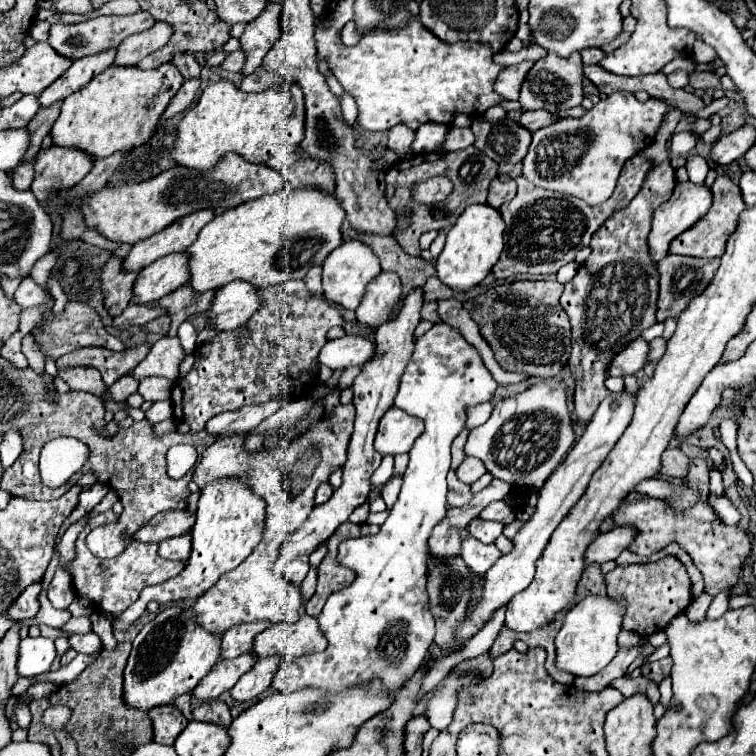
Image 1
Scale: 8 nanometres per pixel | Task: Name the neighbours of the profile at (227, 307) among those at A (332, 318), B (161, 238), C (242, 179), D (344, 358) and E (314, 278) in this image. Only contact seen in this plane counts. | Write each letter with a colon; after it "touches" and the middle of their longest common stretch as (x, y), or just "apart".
A: touches (257, 308)
B: apart
C: apart
D: apart
E: apart

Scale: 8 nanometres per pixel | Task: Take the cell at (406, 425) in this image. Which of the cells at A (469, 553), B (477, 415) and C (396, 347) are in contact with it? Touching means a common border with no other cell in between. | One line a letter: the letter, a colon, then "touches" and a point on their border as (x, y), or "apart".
A: apart
B: apart
C: touches (376, 433)

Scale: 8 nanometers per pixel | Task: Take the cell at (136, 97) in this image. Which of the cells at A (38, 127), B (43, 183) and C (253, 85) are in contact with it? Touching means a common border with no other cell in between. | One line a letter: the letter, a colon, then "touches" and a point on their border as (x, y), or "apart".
A: touches (56, 119)
B: touches (77, 149)
C: apart

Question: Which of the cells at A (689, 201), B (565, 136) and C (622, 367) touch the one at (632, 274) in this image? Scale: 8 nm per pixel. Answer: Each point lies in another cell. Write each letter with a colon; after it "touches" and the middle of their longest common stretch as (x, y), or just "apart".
A: touches (651, 222)
B: touches (657, 130)
C: touches (618, 353)

